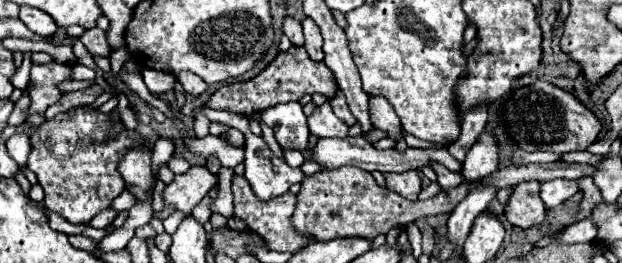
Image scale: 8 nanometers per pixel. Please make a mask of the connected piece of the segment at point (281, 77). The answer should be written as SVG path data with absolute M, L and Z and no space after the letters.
M290 45L288 51L278 51L274 61L264 71L260 71L256 77L248 81L240 81L240 83L222 85L218 91L210 95L206 105L210 109L220 109L220 111L230 111L230 113L238 113L244 117L252 117L266 107L274 107L286 101L298 101L306 93L310 95L322 93L330 99L336 93L336 79L332 79L332 71L328 71L328 67L324 67L322 61L312 61L308 53L304 51L304 47Z

